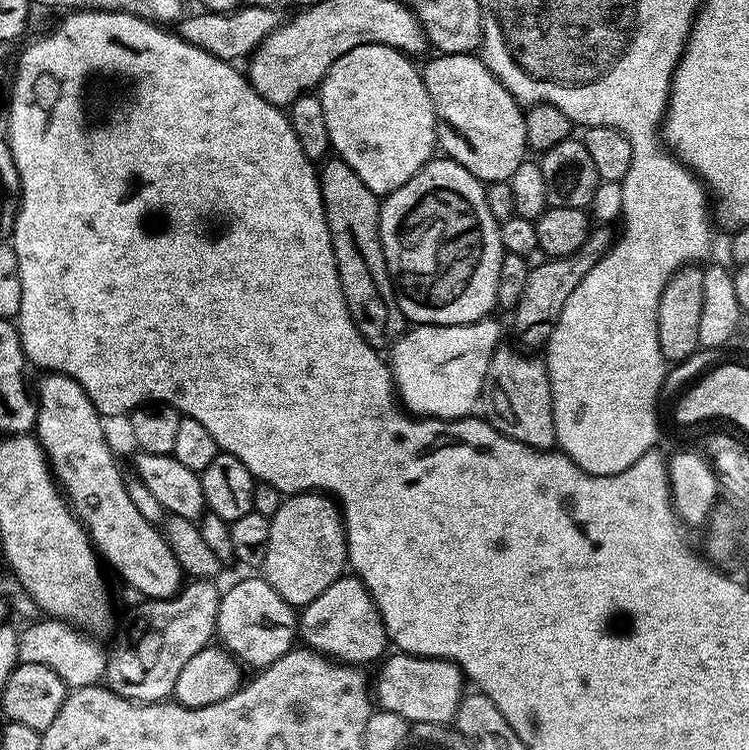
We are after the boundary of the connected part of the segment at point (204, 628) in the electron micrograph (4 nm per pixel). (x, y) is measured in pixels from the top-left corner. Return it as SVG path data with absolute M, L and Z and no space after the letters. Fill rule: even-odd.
M189 579L181 587L175 596L165 600L145 599L144 604L136 608L136 613L132 616L132 621L128 624L128 629L124 632L124 640L120 640L113 646L112 652L107 653L108 667L104 669L104 680L107 687L116 692L122 698L139 702L142 704L155 704L157 700L167 700L173 695L174 684L178 679L178 674L182 671L182 666L194 654L198 654L202 649L213 643L216 636L216 619L218 618L218 606L222 595L221 585L216 585L215 579L197 580Z

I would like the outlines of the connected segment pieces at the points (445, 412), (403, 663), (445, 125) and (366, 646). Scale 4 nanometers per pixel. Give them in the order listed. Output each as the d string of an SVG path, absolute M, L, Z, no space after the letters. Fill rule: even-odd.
M492 319L476 320L472 324L417 324L392 341L392 357L389 355L386 363L392 370L399 403L409 413L437 422L459 422L477 411L490 358L501 343L500 324Z
M397 651L396 656L392 655L385 655L382 663L375 669L375 703L385 712L398 714L408 721L409 725L416 722L440 722L451 725L455 721L458 706L466 695L466 677L460 667L452 660L409 656L407 652Z
M433 55L428 65L423 65L424 85L434 102L436 111L436 143L447 159L458 162L482 182L507 180L529 155L526 138L525 109L498 82L479 55Z
M355 574L339 576L314 598L314 602L299 609L298 636L313 652L327 656L329 660L357 666L375 665L390 648L388 631L372 595Z

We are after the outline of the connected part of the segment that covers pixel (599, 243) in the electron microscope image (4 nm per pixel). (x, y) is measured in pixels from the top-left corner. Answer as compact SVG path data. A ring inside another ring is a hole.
M596 226L588 233L586 242L574 250L569 256L553 256L541 259L541 264L533 263L530 267L530 278L526 278L526 287L522 298L518 298L518 306L511 313L512 324L520 335L519 347L524 350L540 350L548 343L548 333L562 314L562 306L574 290L578 290L578 282L594 270L594 266L600 261L614 243L614 232L608 226Z

